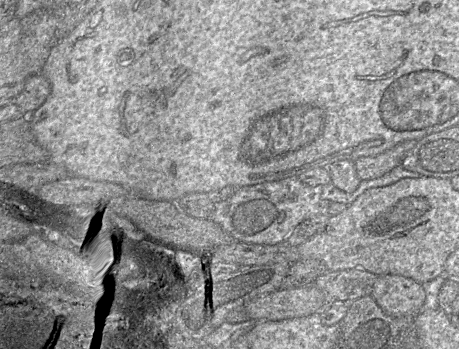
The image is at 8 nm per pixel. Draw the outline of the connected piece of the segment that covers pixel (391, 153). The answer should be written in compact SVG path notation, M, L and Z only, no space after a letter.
M407 140L379 155L357 159L354 164L358 177L361 181L379 178L400 166L406 154L414 148L417 141Z

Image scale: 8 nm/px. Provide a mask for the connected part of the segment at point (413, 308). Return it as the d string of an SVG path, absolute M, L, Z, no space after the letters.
M394 274L378 276L371 296L385 313L392 316L416 315L426 298L422 284Z

